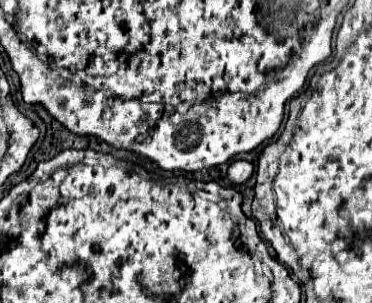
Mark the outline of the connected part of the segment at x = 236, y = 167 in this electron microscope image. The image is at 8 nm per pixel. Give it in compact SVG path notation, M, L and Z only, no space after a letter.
M234 161L228 167L228 179L234 185L242 185L242 183L246 183L252 177L252 171L254 171L252 163L248 163L248 161Z

